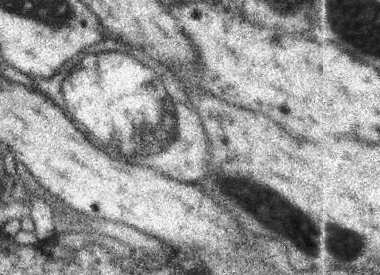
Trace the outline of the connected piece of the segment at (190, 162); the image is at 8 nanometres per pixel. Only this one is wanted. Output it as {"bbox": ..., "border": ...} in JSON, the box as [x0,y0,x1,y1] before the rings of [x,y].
{"bbox":[135,59,211,183],"border":[[[147,59],[146,63],[148,67],[151,67],[158,73],[160,81],[162,81],[164,87],[166,87],[168,97],[170,97],[172,103],[174,103],[174,111],[176,111],[176,113],[174,113],[174,117],[176,117],[176,137],[174,137],[174,141],[172,141],[166,149],[162,149],[160,153],[146,155],[146,157],[140,157],[140,159],[136,157],[135,163],[136,165],[156,169],[158,172],[166,174],[166,176],[178,181],[197,183],[202,177],[208,175],[211,163],[210,154],[208,154],[208,142],[206,142],[206,132],[204,132],[202,122],[200,122],[200,116],[198,116],[198,112],[195,111],[195,107],[188,99],[186,91],[184,87],[182,87],[182,83],[180,83],[176,77],[172,77],[172,73],[170,73],[164,65],[158,65],[158,63],[152,61],[152,59]]]}

